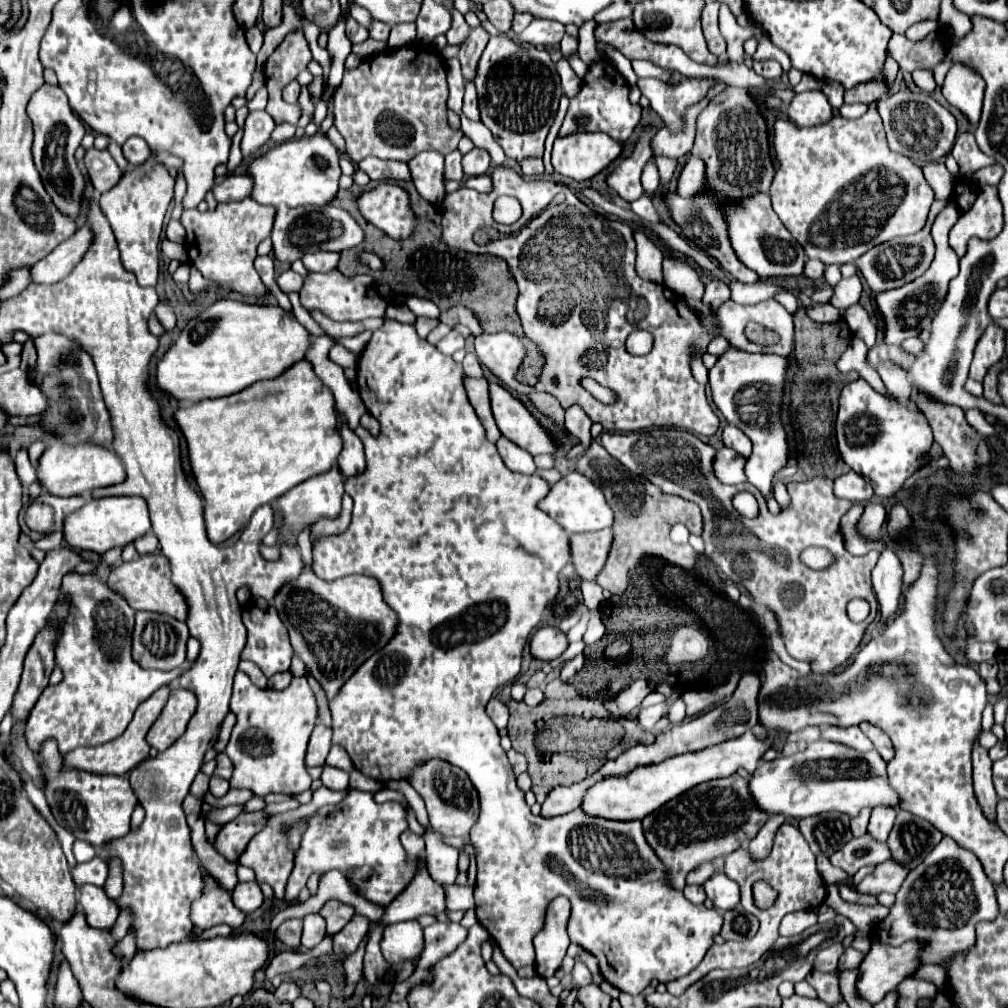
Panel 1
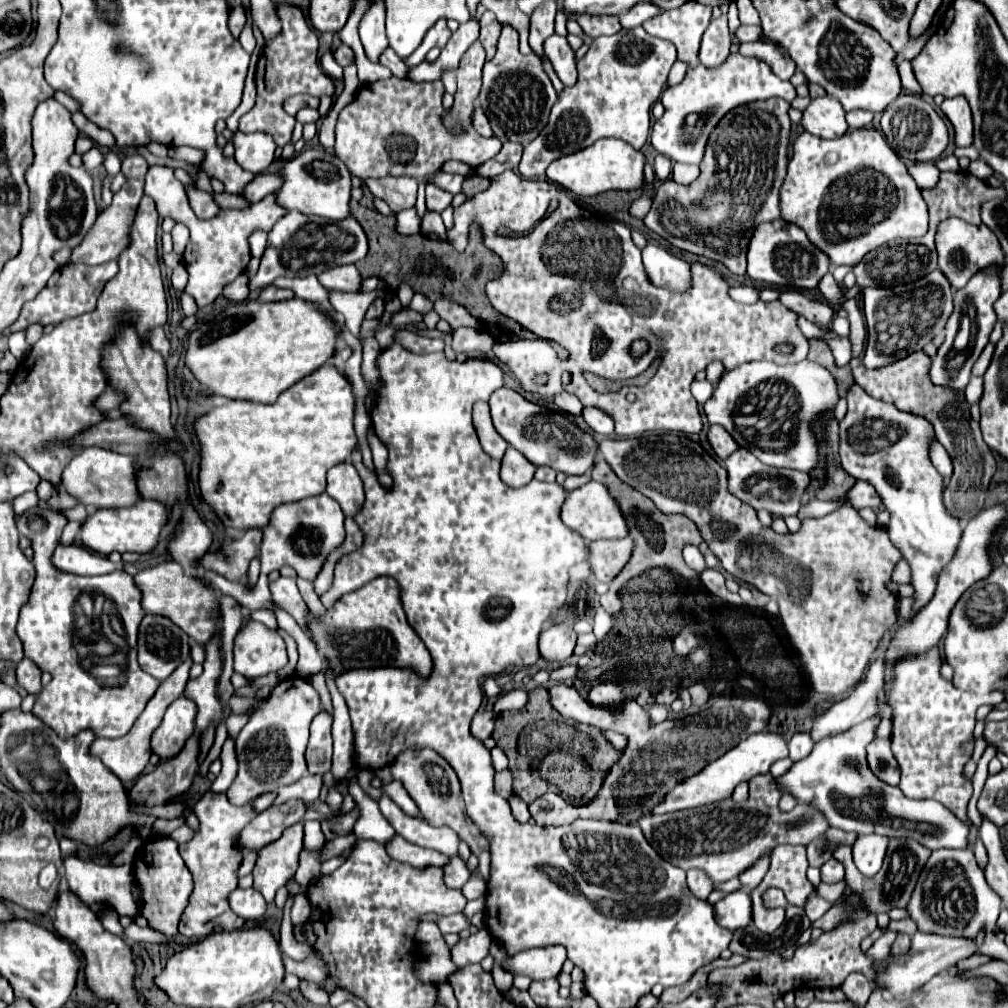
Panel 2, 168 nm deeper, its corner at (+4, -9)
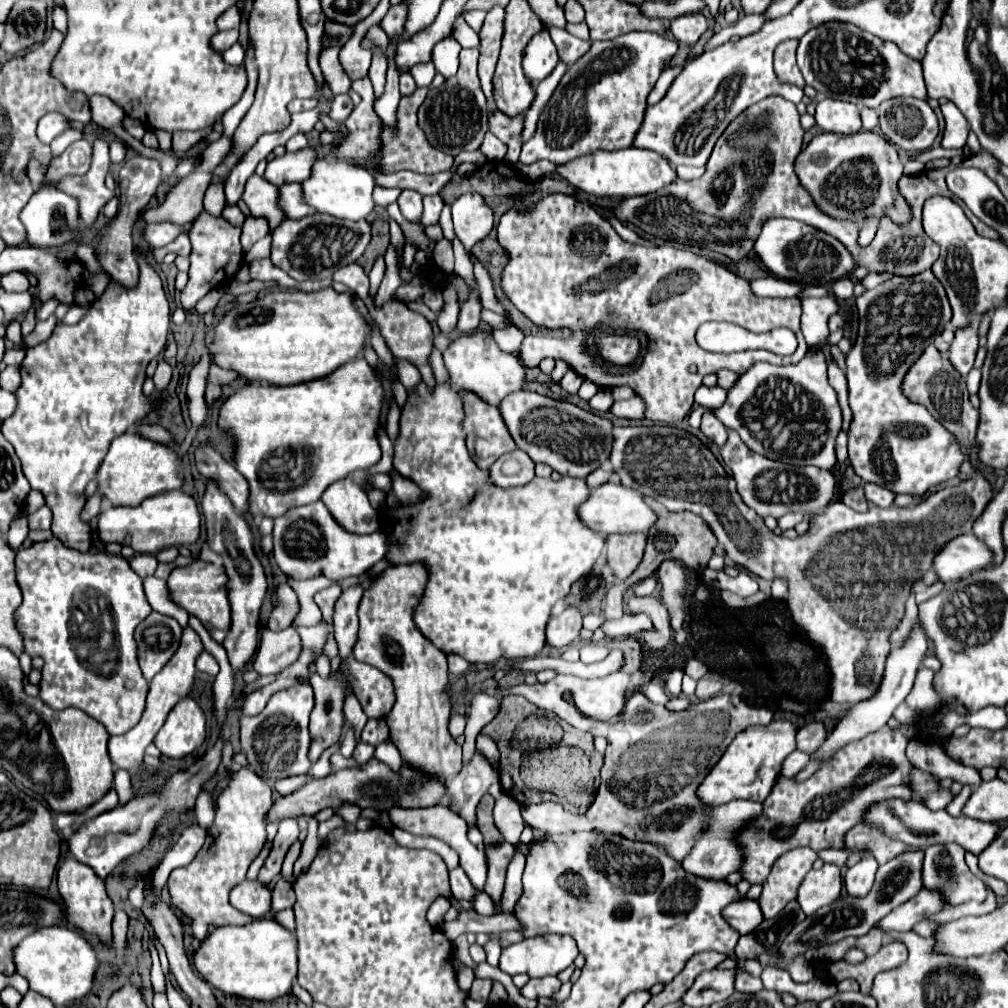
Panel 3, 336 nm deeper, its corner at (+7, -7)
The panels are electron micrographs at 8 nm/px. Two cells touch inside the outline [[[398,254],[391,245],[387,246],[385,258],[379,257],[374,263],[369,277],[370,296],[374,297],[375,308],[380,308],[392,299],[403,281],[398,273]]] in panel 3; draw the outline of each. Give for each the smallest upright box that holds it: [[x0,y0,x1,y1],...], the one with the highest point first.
[[374,245,403,308],[368,257,385,297]]

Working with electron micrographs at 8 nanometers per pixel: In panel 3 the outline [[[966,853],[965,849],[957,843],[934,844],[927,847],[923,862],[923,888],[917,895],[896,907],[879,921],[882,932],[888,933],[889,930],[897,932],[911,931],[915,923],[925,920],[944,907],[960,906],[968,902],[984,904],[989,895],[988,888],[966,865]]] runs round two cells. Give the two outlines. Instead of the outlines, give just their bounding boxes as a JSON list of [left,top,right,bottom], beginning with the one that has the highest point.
[[922,843,989,907],[879,888,945,933]]

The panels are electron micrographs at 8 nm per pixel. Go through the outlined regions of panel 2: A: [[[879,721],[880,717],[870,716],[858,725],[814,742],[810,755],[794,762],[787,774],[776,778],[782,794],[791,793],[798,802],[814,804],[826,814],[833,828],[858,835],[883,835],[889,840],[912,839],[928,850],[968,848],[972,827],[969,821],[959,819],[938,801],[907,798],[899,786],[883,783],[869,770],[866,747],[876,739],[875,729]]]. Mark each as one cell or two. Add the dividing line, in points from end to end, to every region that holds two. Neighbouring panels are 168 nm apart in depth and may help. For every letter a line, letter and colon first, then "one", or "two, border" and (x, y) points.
A: one

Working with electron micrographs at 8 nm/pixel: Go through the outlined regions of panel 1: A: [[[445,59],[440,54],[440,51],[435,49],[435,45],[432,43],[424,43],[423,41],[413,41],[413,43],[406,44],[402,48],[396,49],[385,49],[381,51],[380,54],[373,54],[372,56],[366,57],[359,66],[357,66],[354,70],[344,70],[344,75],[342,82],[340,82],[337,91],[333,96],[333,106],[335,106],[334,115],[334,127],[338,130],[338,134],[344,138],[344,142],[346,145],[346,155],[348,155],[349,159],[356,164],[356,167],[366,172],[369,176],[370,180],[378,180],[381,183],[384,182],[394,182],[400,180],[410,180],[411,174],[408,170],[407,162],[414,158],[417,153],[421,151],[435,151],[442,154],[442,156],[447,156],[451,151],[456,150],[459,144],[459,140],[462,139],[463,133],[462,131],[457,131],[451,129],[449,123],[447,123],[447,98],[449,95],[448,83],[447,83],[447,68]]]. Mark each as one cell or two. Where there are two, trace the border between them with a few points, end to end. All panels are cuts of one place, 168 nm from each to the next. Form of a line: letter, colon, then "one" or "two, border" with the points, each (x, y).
A: two, border (355, 163), (369, 155), (384, 159), (402, 160), (406, 163)

